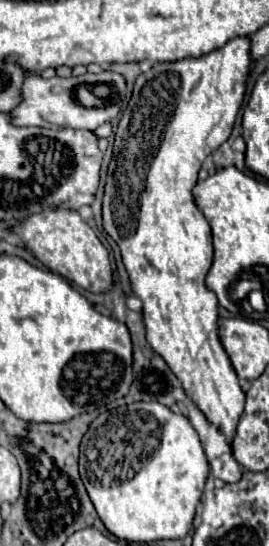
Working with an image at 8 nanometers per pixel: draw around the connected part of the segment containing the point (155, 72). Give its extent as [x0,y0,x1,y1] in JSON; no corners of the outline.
[102,37,250,443]

